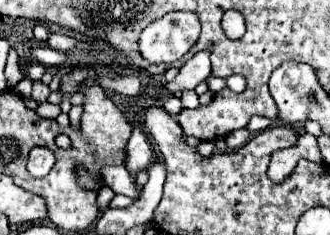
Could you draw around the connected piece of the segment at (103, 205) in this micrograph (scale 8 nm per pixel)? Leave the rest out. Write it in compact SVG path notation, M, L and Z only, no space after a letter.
M104 185L100 191L98 191L98 207L100 207L100 213L102 211L106 211L108 209L108 203L112 201L112 197L114 197L114 191L108 187L108 185Z

